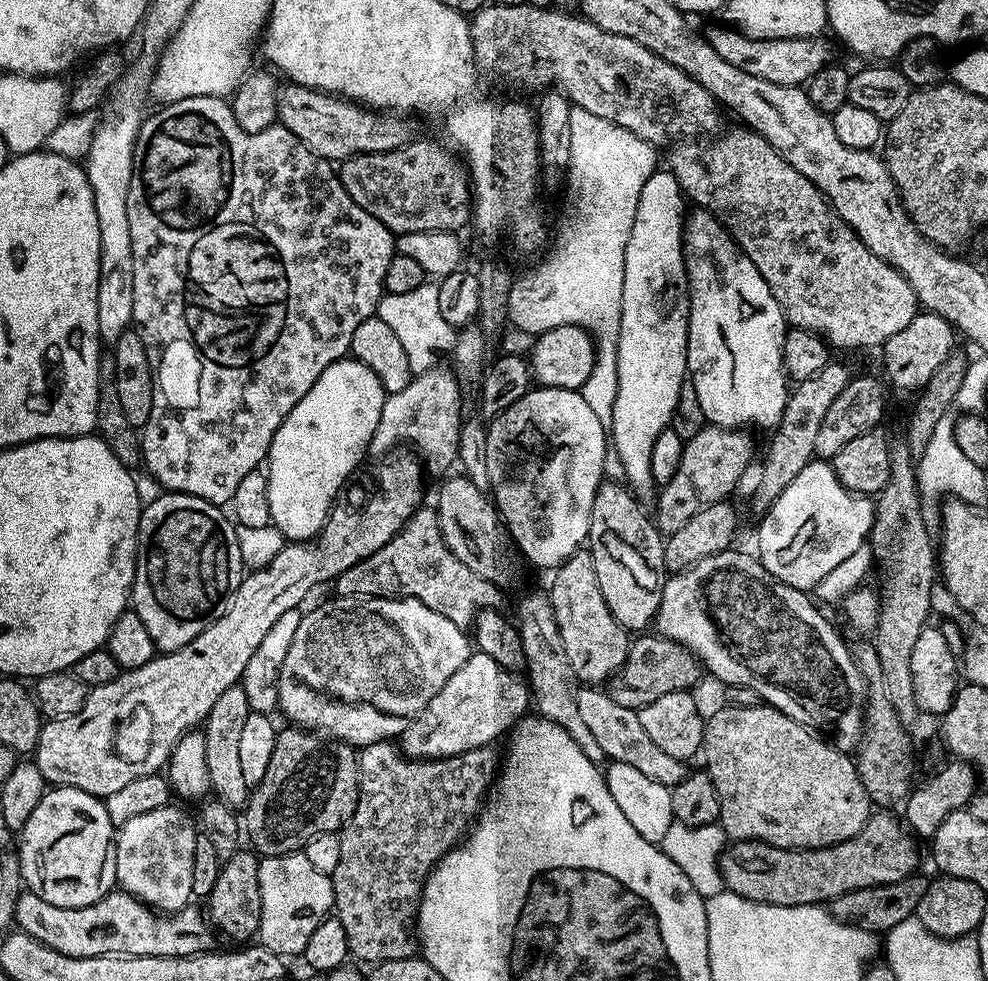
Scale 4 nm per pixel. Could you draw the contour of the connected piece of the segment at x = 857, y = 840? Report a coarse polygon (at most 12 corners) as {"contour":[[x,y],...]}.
{"contour":[[869,816],[829,848],[729,843],[724,888],[823,905],[913,875],[913,833]]}

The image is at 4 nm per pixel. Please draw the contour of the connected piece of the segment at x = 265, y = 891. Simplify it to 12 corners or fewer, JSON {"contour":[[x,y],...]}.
{"contour":[[303,851],[263,857],[259,947],[303,954],[336,903]]}

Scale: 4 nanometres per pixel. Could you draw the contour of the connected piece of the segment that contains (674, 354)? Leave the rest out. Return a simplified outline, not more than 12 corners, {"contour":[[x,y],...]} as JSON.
{"contour":[[643,187],[610,421],[636,490],[690,376],[686,197]]}

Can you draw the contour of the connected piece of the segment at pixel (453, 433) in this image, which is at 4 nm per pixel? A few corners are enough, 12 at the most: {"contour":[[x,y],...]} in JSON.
{"contour":[[429,367],[385,399],[369,457],[415,449],[431,473],[460,455],[455,371]]}

